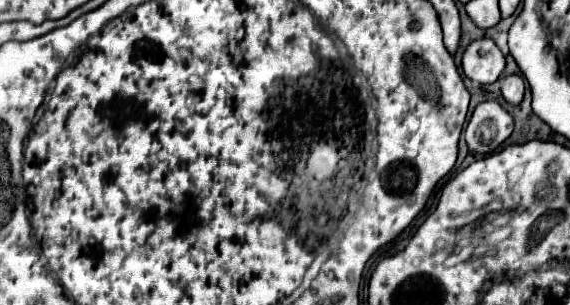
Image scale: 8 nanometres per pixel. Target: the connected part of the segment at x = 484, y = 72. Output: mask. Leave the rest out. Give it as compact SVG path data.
M483 37L475 39L467 45L463 59L461 59L463 71L471 81L477 81L481 85L495 83L499 75L505 69L505 55L495 45L493 39Z

